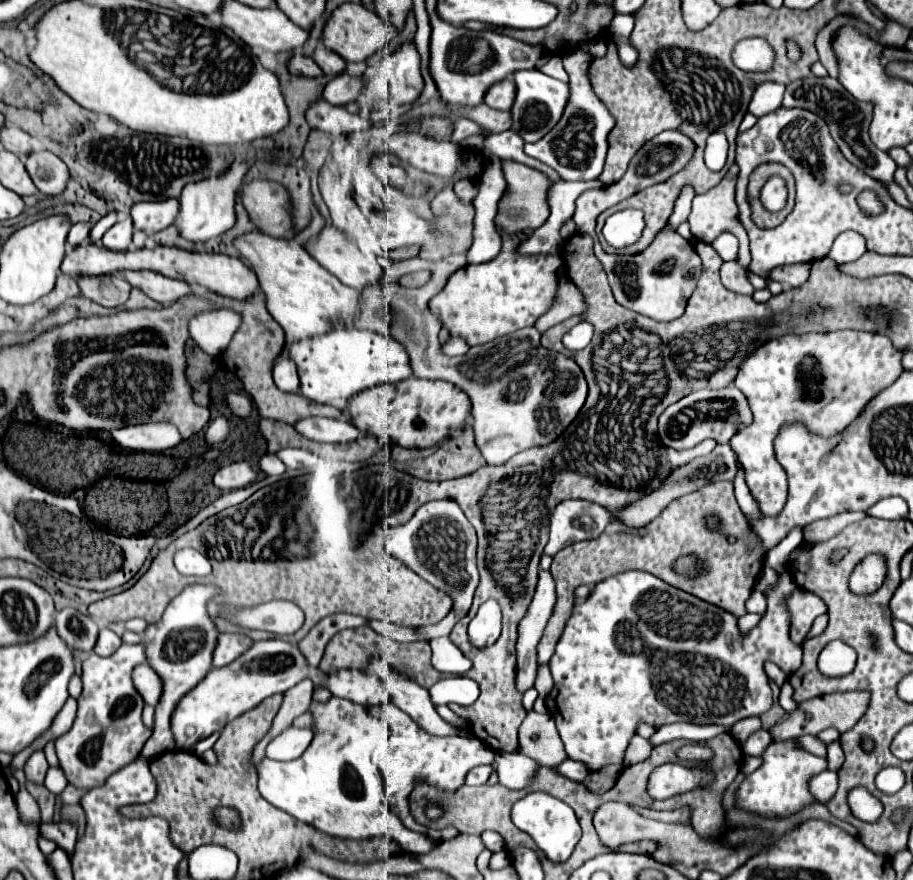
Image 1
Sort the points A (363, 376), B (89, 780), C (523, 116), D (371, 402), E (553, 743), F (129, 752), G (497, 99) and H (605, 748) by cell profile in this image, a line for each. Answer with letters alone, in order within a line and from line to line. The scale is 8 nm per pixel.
A
B F
C
D
E
G
H

